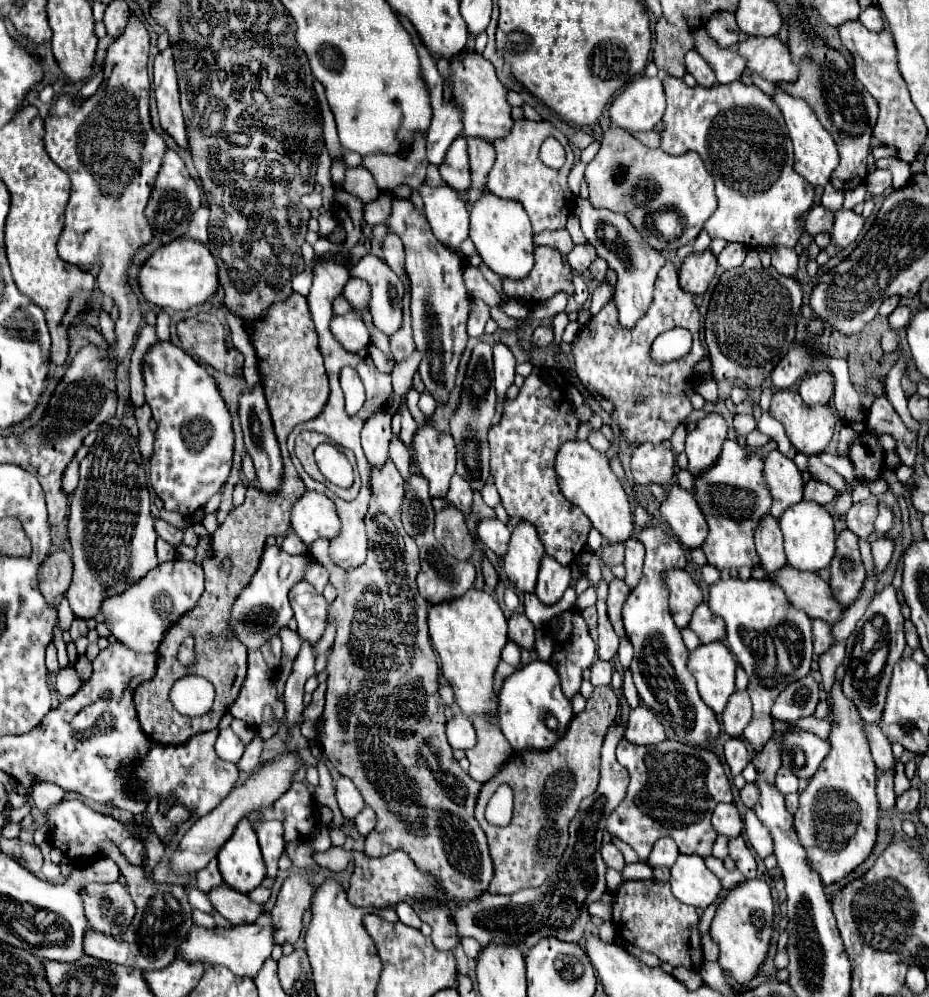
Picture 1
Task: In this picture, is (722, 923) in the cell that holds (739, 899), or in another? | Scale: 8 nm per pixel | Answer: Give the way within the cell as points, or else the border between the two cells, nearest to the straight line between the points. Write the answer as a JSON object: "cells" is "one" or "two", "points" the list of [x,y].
{"cells":"one","points":[[731,912]]}

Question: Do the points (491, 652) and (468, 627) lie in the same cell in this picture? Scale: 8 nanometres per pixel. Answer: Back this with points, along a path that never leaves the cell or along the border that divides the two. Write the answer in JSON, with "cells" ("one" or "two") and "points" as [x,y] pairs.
{"cells":"one","points":[[478,643]]}

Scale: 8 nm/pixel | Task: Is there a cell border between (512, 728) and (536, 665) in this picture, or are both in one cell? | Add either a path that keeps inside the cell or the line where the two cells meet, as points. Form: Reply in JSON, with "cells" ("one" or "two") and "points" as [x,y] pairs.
{"cells":"one","points":[[517,709]]}

